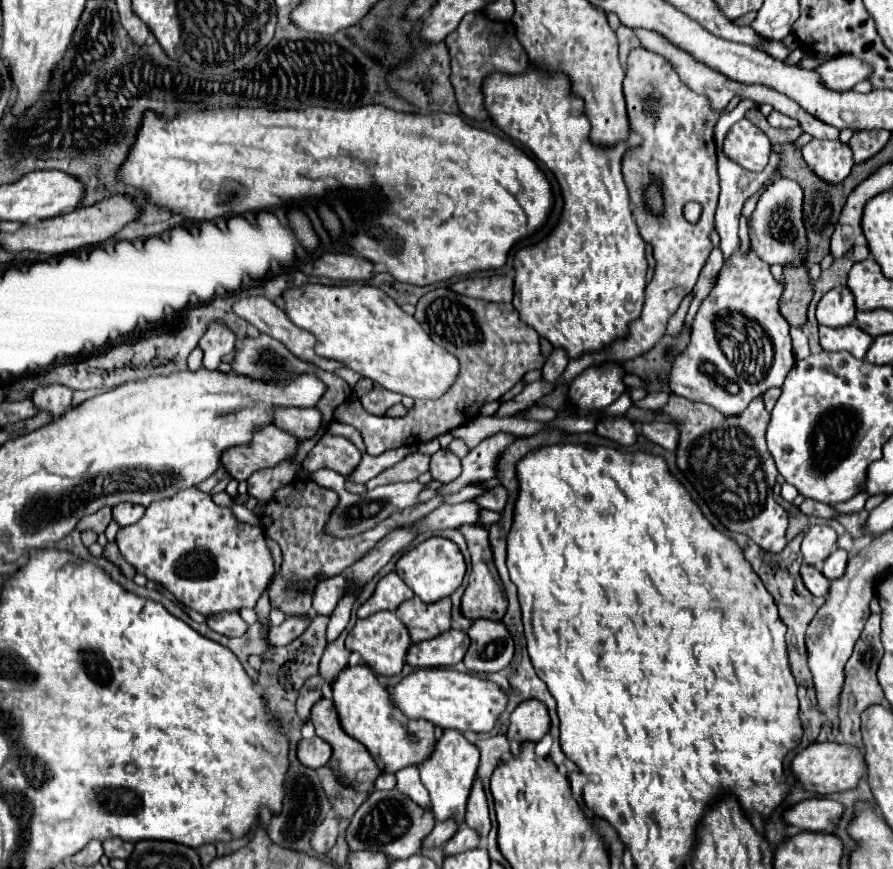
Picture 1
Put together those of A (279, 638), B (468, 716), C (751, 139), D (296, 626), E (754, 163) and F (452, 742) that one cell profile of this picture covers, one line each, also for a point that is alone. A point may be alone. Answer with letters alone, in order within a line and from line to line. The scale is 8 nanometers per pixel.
A D
B
C E
F

